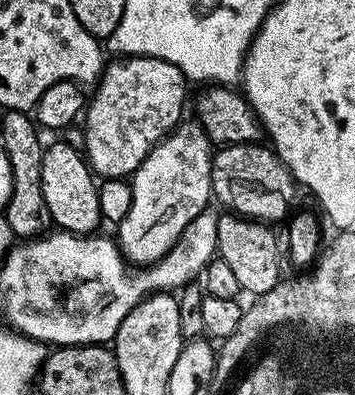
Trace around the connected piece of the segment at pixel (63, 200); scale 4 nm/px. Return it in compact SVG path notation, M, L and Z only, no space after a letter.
M65 142L49 145L44 154L42 181L44 182L44 202L48 202L51 221L61 231L90 234L97 229L94 228L97 224L103 223L96 176L79 149Z

